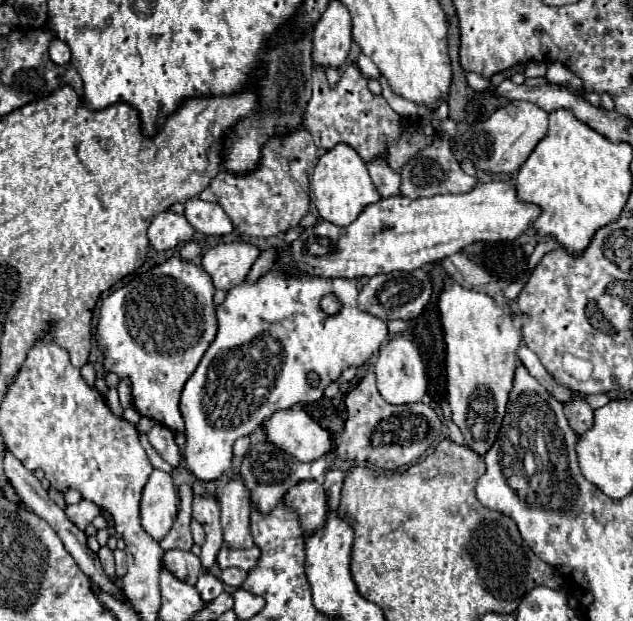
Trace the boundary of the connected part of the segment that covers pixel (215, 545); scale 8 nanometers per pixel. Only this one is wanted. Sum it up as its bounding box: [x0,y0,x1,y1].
[193,497,223,573]

